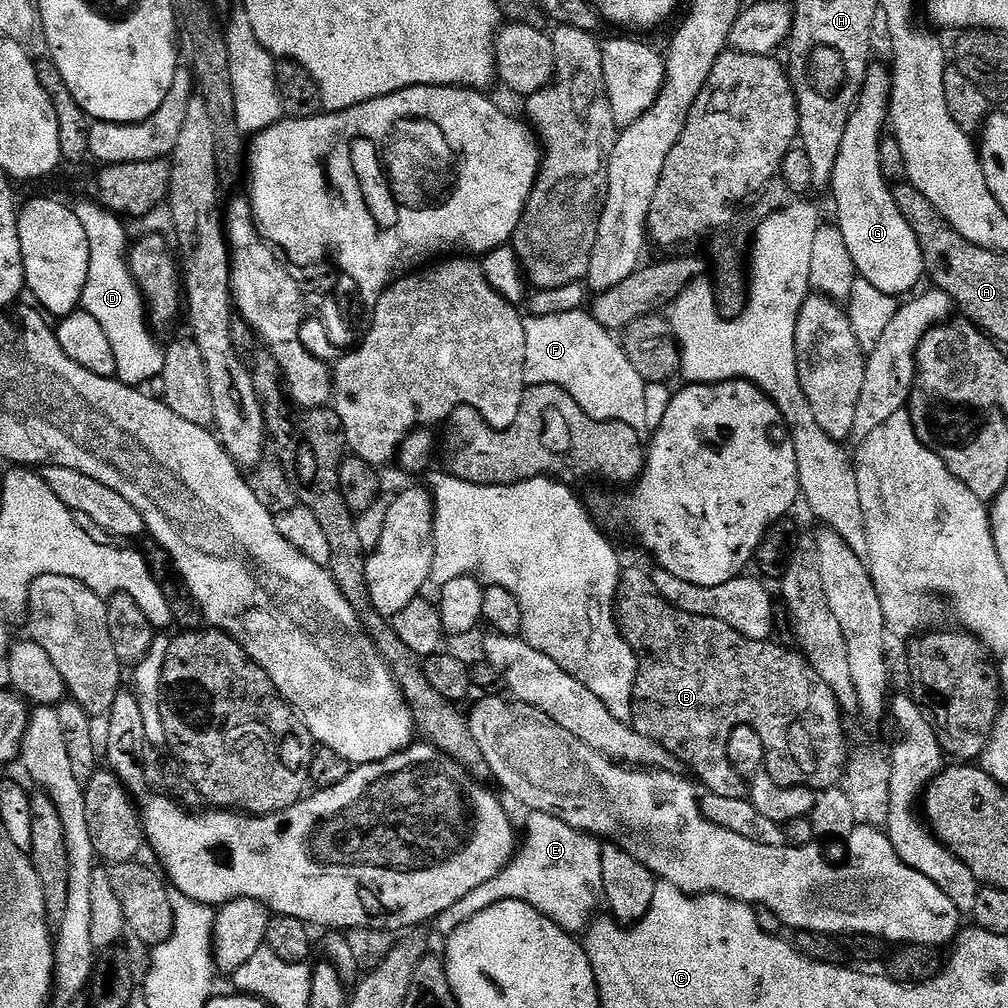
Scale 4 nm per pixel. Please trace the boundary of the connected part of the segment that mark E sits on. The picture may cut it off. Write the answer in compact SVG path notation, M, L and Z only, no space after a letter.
M531 811L528 816L527 839L525 842L523 839L521 850L511 863L437 917L436 926L442 935L451 935L482 910L504 900L524 901L533 905L564 932L580 934L591 925L594 912L604 896L604 848L600 846L601 841L578 831L551 812Z

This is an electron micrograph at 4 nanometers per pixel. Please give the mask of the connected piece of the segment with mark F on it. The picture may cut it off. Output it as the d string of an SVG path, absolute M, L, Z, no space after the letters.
M591 311L552 312L549 316L525 319L528 354L524 368L529 385L553 384L569 393L593 422L613 420L644 428L648 424L649 385L634 370L623 343L602 327Z

